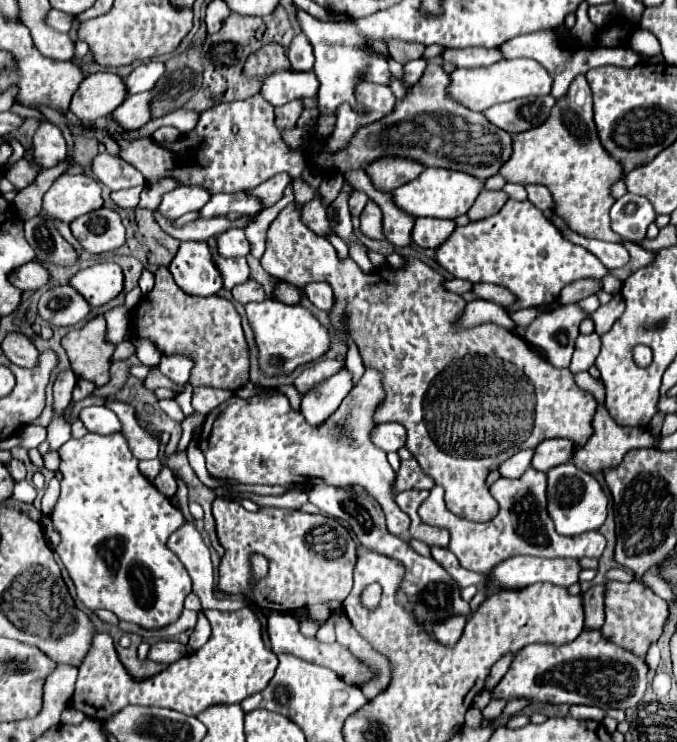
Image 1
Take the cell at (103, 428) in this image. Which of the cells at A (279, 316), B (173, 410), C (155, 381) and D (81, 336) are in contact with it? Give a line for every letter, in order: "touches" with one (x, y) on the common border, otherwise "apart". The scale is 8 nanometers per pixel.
A: apart
B: apart
C: apart
D: apart

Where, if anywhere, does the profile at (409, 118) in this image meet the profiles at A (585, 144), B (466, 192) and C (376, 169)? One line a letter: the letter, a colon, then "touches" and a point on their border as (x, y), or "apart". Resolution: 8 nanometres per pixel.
A: touches (509, 155)
B: touches (456, 170)
C: touches (396, 157)

